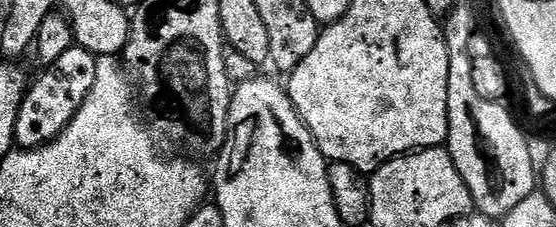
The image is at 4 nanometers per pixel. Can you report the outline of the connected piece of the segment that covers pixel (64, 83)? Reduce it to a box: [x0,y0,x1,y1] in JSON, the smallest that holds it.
[16,46,98,151]

